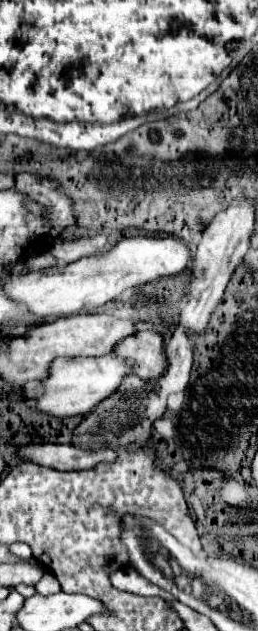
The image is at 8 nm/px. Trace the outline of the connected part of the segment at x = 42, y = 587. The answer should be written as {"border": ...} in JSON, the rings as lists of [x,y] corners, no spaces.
{"border":[[[45,572],[43,578],[41,578],[41,582],[37,584],[37,592],[43,594],[43,596],[49,596],[49,594],[59,592],[59,590],[61,590],[61,586],[59,586],[59,582],[53,578],[53,574]]]}

